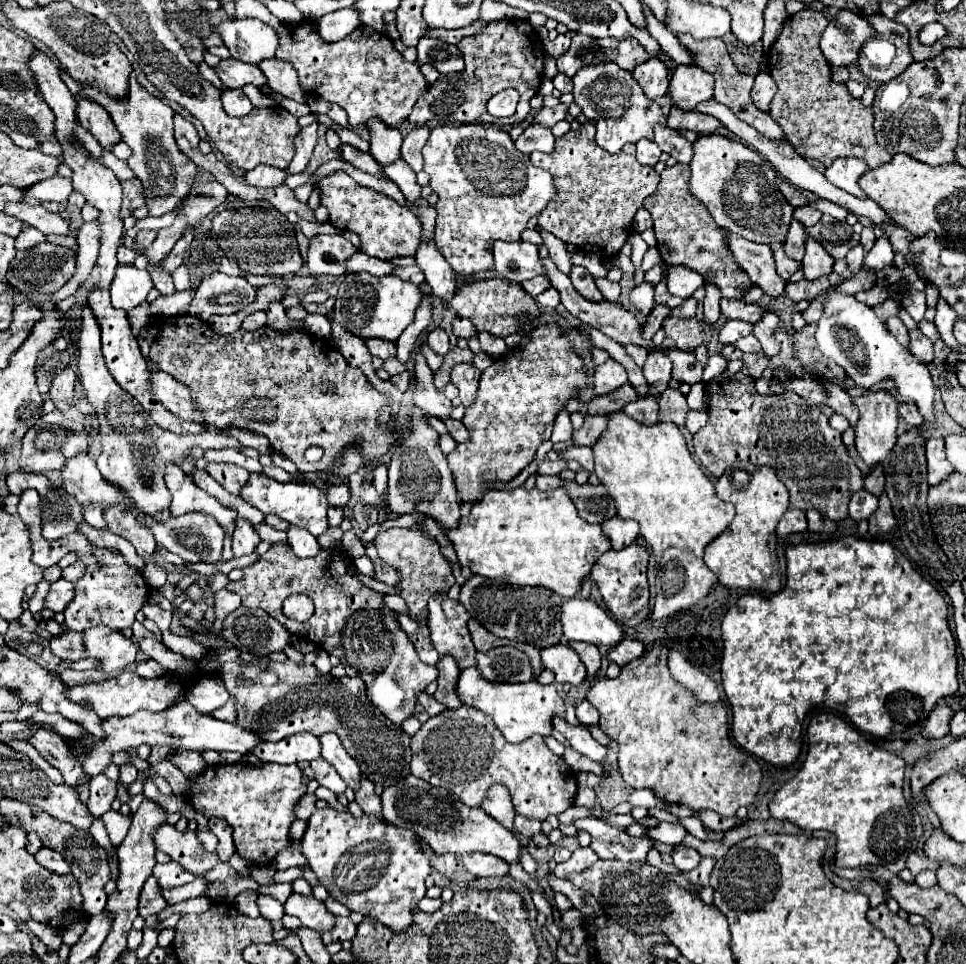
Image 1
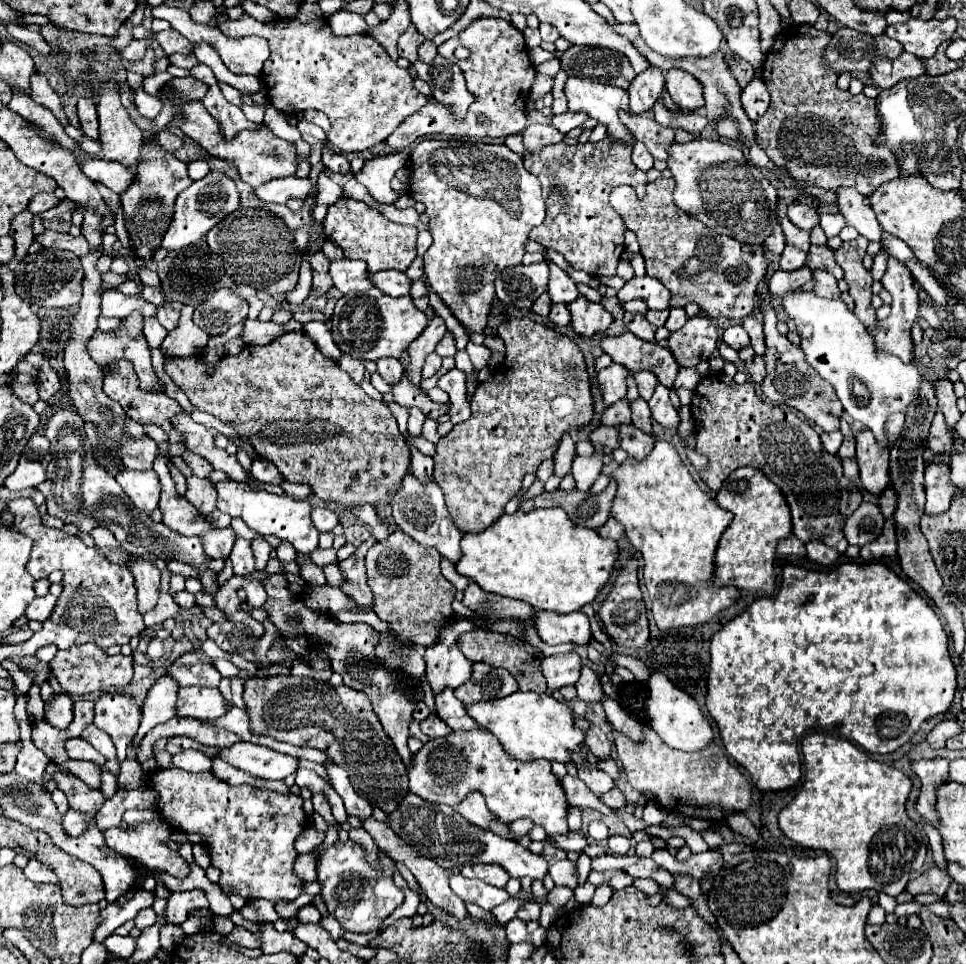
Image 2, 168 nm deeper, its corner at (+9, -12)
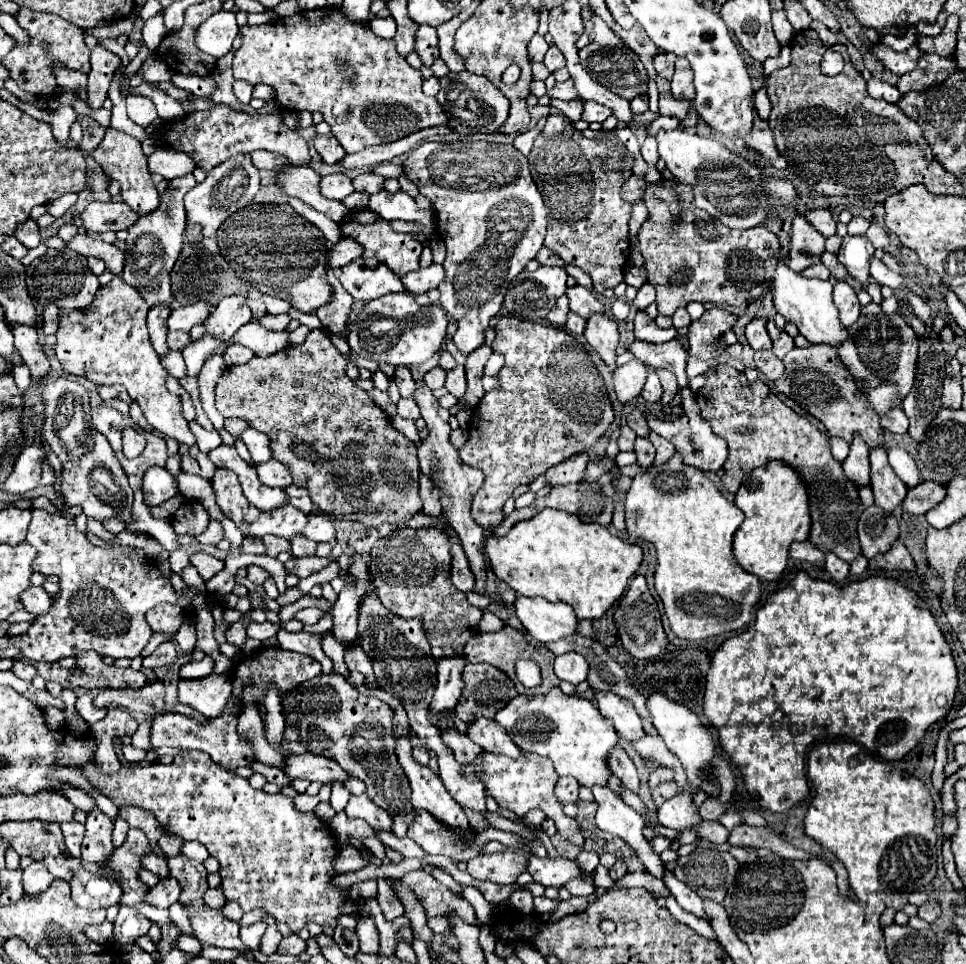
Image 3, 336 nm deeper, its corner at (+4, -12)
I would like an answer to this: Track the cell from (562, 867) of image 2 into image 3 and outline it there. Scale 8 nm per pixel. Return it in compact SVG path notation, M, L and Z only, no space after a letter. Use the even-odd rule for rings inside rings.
M572 878L564 884L564 888L572 894L572 896L590 896L596 888L592 884L592 880L582 880L582 878Z

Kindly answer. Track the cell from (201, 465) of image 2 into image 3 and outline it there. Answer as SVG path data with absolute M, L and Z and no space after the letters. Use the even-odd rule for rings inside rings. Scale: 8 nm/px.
M116 276L110 284L98 288L94 302L88 308L62 310L54 352L62 368L70 374L86 378L94 384L122 384L130 398L142 408L154 430L174 438L180 444L194 446L196 438L182 416L182 400L166 388L168 372L162 368L150 342L146 314L148 304L140 292Z

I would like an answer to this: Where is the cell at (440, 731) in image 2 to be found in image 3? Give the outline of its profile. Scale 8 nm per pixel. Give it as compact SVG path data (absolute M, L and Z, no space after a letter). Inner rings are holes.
M452 728L452 730L442 730L440 736L442 736L442 742L454 752L454 756L456 756L456 760L458 760L460 764L476 760L476 756L482 752L482 748L480 748L478 744L474 744L466 734L458 732L456 728Z

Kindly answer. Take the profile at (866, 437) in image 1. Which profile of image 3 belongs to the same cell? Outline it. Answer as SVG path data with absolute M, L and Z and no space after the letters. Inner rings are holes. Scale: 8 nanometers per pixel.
M882 446L870 450L870 486L874 490L874 504L888 514L900 506L906 496L906 484L888 464L886 450Z

